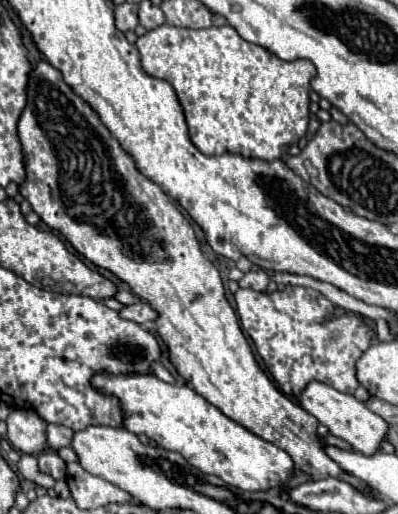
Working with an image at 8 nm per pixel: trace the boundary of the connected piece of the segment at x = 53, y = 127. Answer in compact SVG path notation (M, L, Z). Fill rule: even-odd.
M43 57L35 61L29 73L27 105L19 117L17 129L25 159L25 181L19 189L21 195L31 203L41 221L59 231L83 257L87 257L97 267L117 275L139 299L149 303L159 313L155 319L157 333L163 339L169 351L169 359L179 375L229 419L243 425L261 439L285 449L291 455L297 473L309 475L311 481L327 477L347 479L347 483L355 483L355 487L367 495L371 487L367 487L367 483L359 483L355 475L347 475L347 471L343 471L323 451L323 443L319 443L319 435L315 435L319 425L317 419L295 405L295 401L291 401L287 395L283 395L259 367L253 349L241 331L239 319L225 297L221 275L215 265L201 253L191 223L171 201L171 197L135 167L133 157L123 151L117 139L113 139L89 103L85 103L63 81L63 75Z

